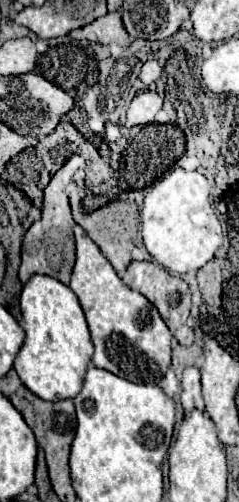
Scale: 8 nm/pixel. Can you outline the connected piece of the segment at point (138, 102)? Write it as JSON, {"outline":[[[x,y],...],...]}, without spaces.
{"outline":[[[141,90],[135,94],[129,110],[127,110],[127,122],[129,126],[145,126],[155,122],[155,114],[161,110],[163,98],[157,92]]]}

